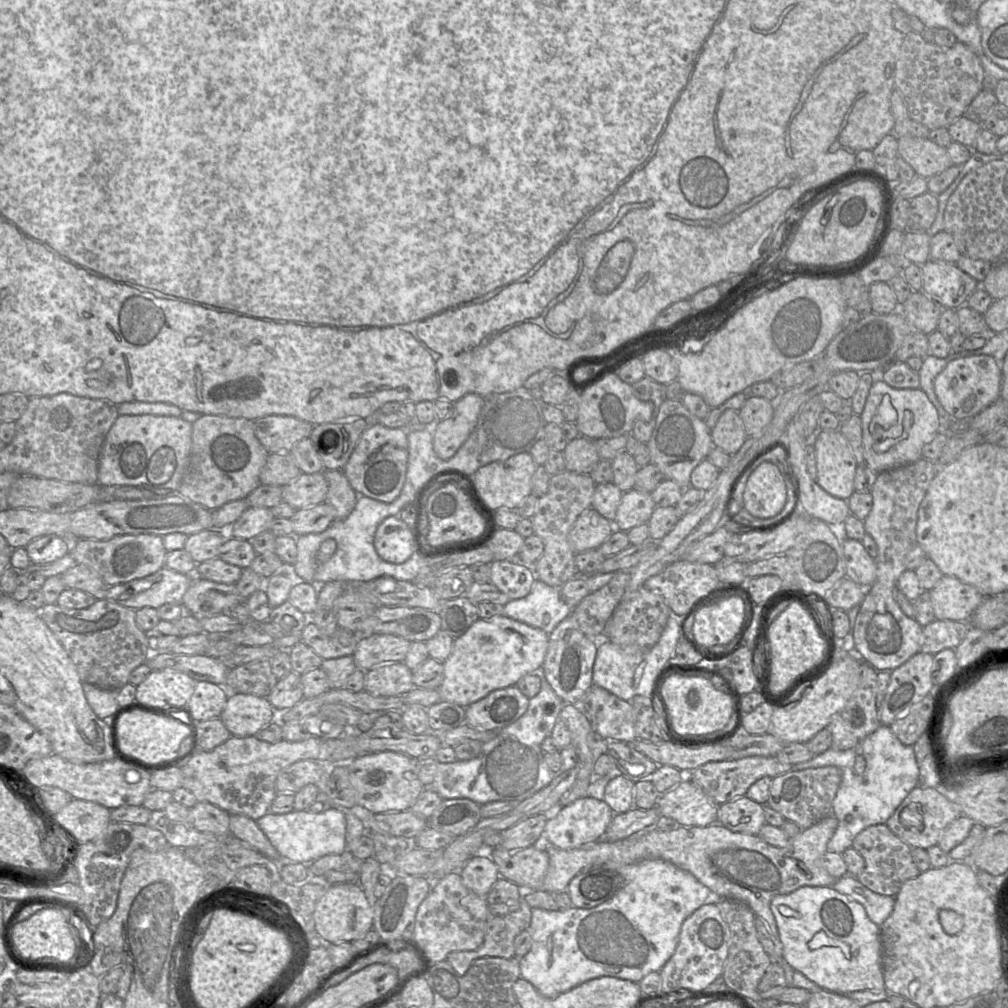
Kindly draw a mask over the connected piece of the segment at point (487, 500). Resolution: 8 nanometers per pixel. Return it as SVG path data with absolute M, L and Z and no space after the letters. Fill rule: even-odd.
M522 452L511 456L505 461L495 461L480 467L470 478L482 507L490 514L495 514L494 509L516 509L522 501L531 494L531 479L537 468L529 452Z

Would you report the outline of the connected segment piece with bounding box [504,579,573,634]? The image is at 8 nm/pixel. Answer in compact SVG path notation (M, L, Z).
M534 580L530 593L524 598L510 600L504 605L504 615L550 634L556 626L571 615L573 609L562 599L560 589Z

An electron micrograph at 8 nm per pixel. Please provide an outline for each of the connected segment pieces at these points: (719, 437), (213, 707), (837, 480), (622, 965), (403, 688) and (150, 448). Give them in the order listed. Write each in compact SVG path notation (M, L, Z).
M733 409L723 412L711 430L711 438L714 446L731 456L736 454L747 439L739 412Z
M196 681L194 692L186 707L196 722L218 718L230 695L226 684L220 686L207 681Z
M819 430L816 436L807 439L807 445L813 445L816 453L816 483L828 494L848 500L855 492L854 478L858 464L845 436L840 430Z
M649 859L630 865L607 862L599 867L614 870L625 880L624 887L606 902L592 909L531 910L527 930L532 938L532 946L527 954L519 958L520 977L545 997L556 997L599 977L615 977L638 984L649 973L660 972L676 950L685 919L712 898L711 890L691 873L662 859Z
M392 662L365 671L364 690L372 696L406 695L413 688L413 671L404 662Z
M119 415L110 428L101 450L98 484L101 486L134 486L148 490L156 497L178 493L190 457L192 428L192 424L181 416Z

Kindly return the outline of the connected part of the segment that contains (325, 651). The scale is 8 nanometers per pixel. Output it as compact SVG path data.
M309 621L301 631L301 641L323 660L352 655L358 644L354 632L338 627L332 635L323 633Z

